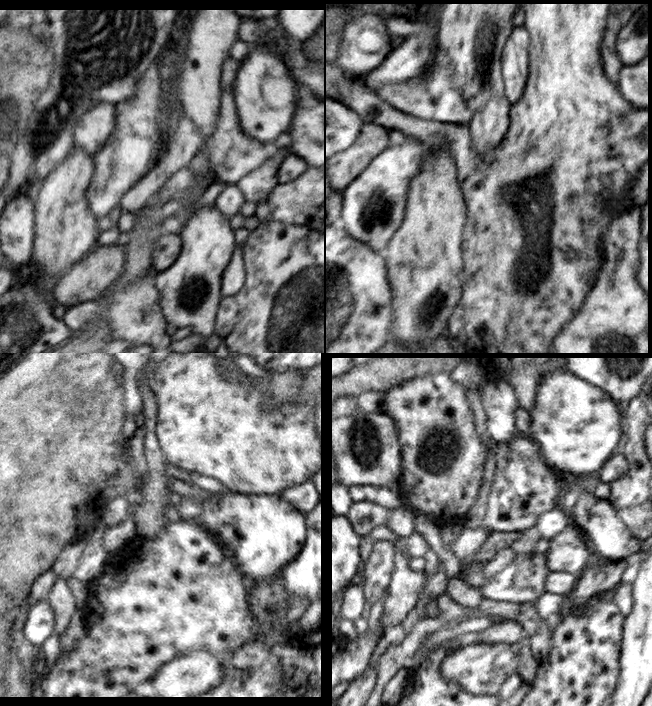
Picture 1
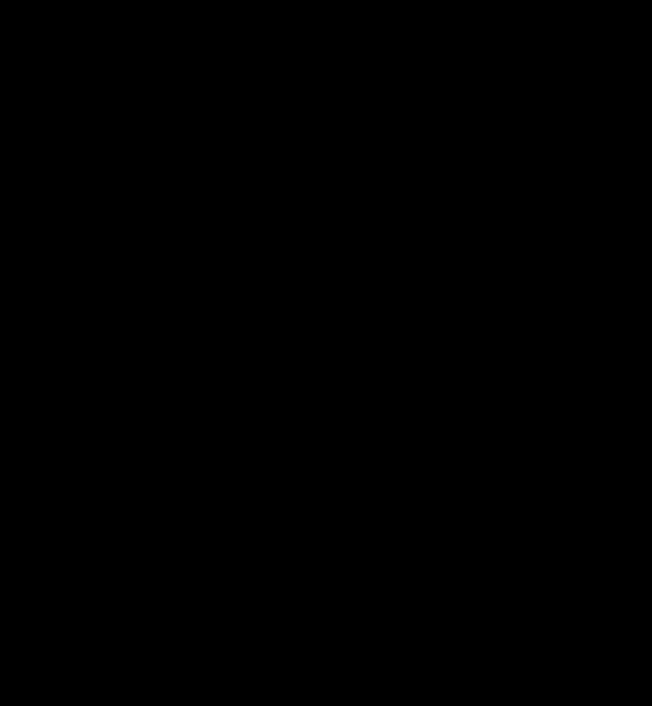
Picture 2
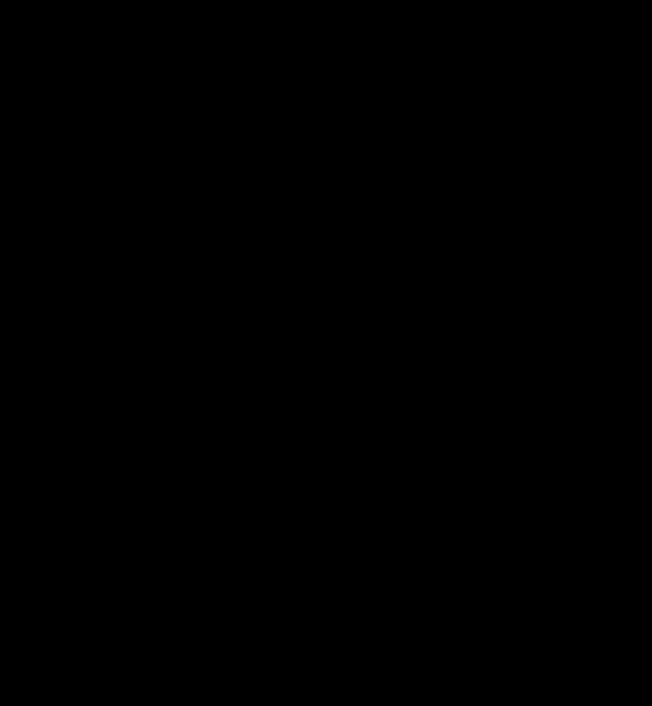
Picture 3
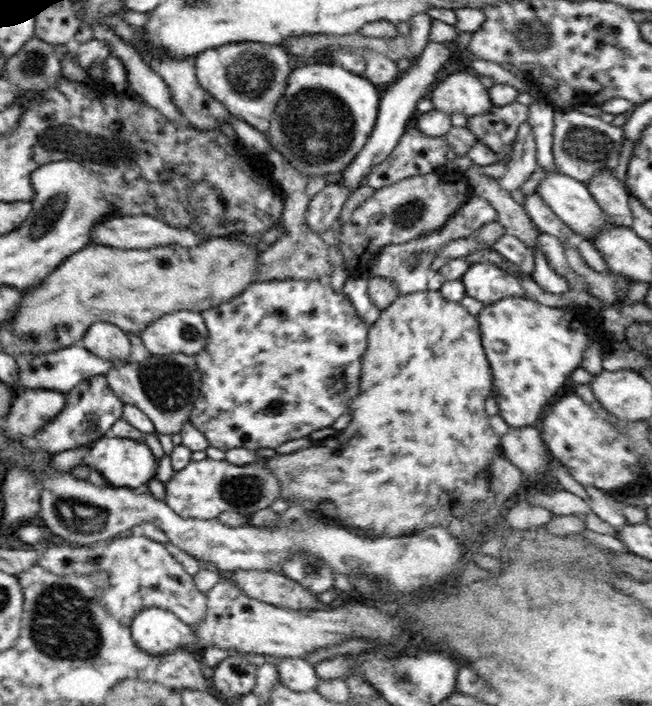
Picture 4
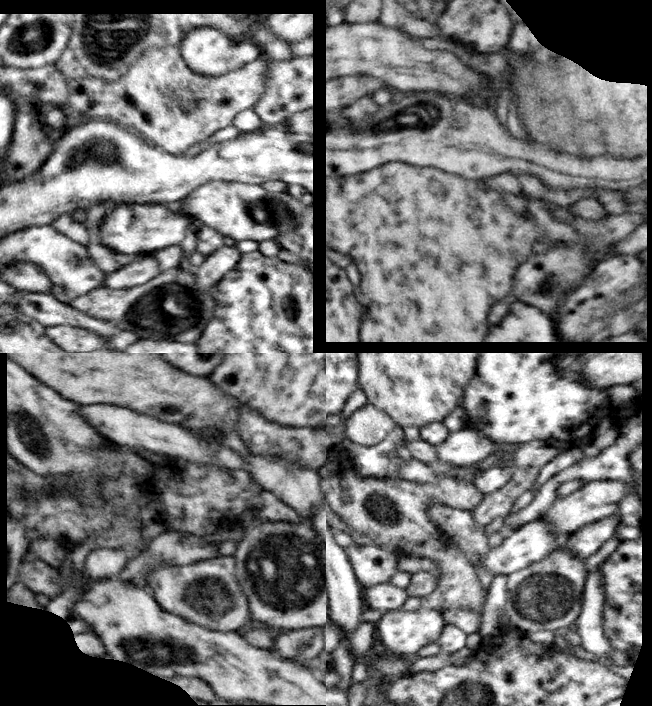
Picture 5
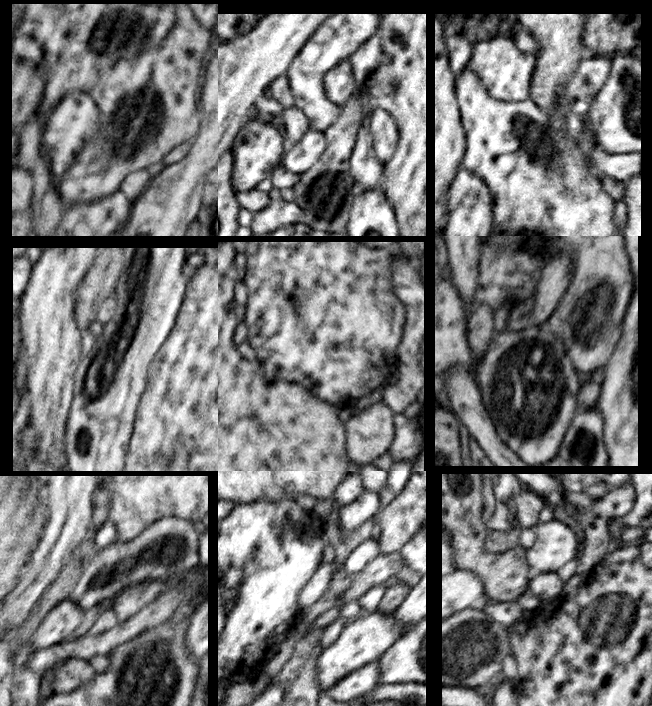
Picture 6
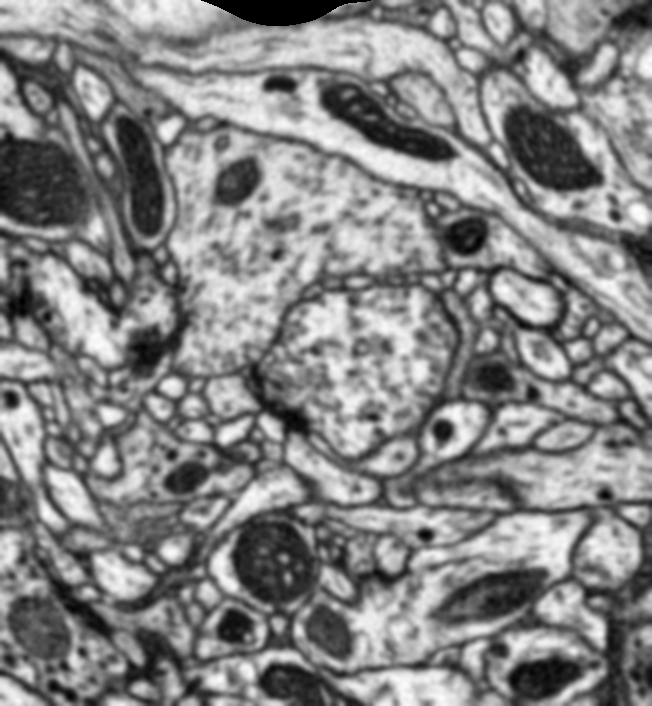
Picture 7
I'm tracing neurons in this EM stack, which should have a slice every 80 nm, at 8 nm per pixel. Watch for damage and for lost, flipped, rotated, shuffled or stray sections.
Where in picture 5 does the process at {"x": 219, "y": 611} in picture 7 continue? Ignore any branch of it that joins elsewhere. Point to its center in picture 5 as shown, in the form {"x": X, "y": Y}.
{"x": 301, "y": 644}

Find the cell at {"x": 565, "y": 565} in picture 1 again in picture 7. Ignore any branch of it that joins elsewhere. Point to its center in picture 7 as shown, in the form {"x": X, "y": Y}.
{"x": 128, "y": 580}

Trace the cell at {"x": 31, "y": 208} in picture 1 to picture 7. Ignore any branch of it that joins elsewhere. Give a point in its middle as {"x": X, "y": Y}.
{"x": 500, "y": 22}

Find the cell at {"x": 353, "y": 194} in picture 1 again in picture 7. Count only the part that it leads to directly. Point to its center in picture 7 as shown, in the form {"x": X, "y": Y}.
{"x": 455, "y": 426}

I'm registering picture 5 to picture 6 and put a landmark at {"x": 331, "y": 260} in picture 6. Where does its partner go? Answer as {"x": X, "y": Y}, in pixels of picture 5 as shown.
{"x": 237, "y": 344}

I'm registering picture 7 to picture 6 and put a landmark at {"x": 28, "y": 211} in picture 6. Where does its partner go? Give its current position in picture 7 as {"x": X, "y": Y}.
{"x": 481, "y": 41}

